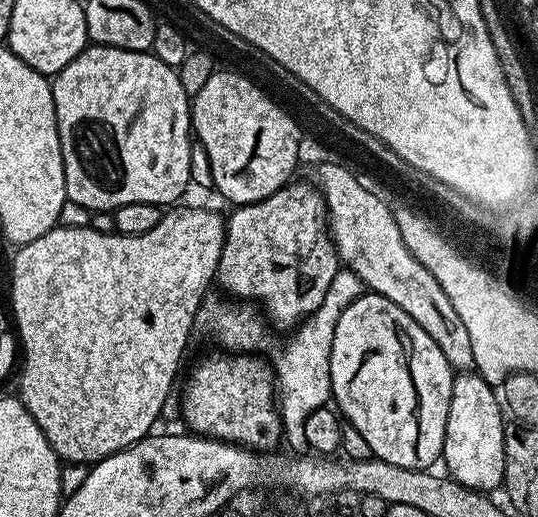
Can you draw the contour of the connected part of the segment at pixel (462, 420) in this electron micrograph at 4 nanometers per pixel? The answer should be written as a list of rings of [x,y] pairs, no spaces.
[[[462,371],[455,376],[441,460],[444,464],[446,463],[445,472],[462,484],[465,489],[494,491],[490,489],[498,489],[503,484],[504,437],[507,426],[504,422],[502,423],[502,417],[504,418],[504,409],[500,404],[500,397],[495,386],[489,385],[474,371]]]

